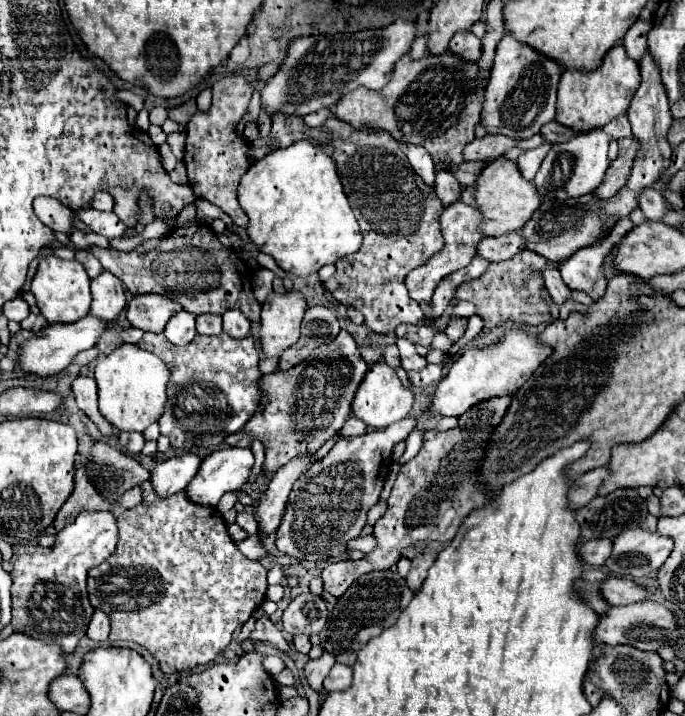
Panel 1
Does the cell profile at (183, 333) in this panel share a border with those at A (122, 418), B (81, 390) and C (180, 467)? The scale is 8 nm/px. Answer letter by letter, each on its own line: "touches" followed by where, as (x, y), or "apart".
A: apart
B: apart
C: apart

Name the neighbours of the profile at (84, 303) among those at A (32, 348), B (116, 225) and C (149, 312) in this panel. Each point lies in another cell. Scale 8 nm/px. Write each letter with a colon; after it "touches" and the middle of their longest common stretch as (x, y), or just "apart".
A: touches (68, 323)
B: apart
C: apart

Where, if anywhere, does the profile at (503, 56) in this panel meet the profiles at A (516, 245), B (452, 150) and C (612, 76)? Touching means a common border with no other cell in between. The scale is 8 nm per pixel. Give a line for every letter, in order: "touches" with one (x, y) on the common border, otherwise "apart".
A: apart
B: touches (483, 103)
C: touches (556, 92)

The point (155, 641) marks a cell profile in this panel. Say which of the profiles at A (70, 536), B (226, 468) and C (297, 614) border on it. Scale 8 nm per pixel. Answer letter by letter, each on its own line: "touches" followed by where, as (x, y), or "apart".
A: touches (104, 560)
B: touches (196, 502)
C: apart

